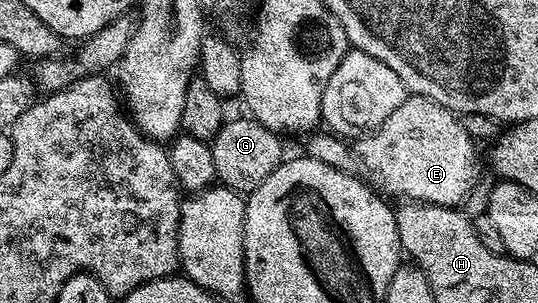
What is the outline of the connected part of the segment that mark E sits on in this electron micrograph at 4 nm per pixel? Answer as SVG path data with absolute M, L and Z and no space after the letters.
M408 95L407 99L371 132L365 132L353 144L353 156L384 193L403 196L404 201L436 204L442 208L462 205L467 191L475 184L475 147L477 141L465 132L460 117L427 96Z

